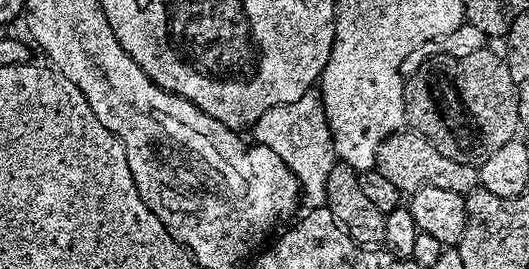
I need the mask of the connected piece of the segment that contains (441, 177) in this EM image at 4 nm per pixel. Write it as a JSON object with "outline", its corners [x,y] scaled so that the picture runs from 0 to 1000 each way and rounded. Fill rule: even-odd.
{"outline":[[[775,483],[741,498],[715,550],[709,628],[745,684],[760,721],[779,725],[798,695],[849,703],[883,725],[905,695],[905,628],[900,617],[873,610],[871,599],[853,595],[836,565],[828,565],[809,520]]]}

